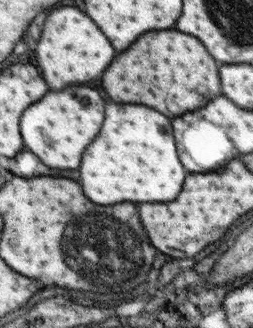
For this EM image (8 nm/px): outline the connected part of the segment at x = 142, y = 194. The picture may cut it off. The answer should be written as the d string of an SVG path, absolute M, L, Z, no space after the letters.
M118 103L106 105L104 125L98 137L86 149L80 163L80 183L90 201L98 205L114 205L120 201L134 201L134 203L174 201L182 191L184 177L186 177L186 169L178 159L174 135L172 135L172 123L168 117L144 105L118 105Z

